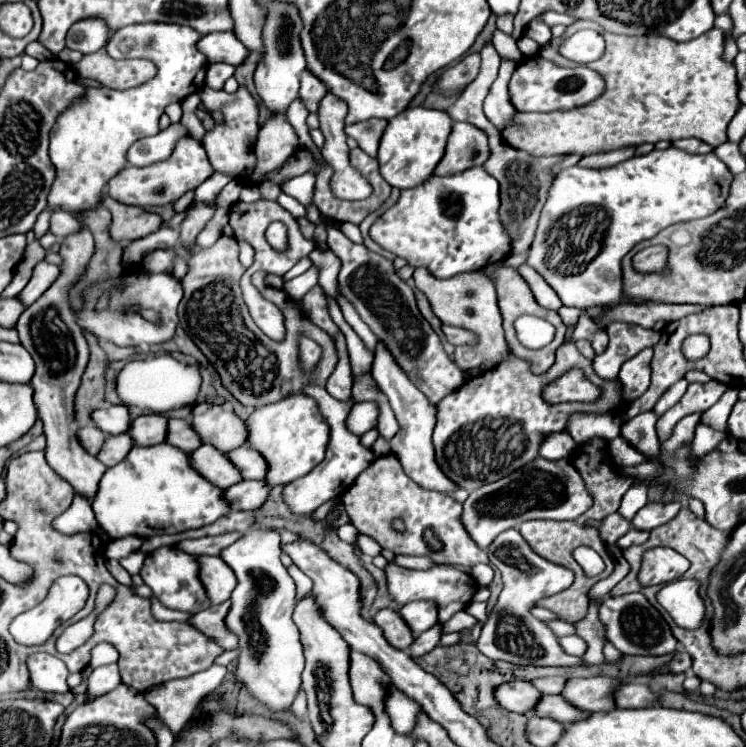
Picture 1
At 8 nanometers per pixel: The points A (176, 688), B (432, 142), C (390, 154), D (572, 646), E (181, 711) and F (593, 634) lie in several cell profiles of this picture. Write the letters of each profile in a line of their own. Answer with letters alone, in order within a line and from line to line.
A E
B C
D
F

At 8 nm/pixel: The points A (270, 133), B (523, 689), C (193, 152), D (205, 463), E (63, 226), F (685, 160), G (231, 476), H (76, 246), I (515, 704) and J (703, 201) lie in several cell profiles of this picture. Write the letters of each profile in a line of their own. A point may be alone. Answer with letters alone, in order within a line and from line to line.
A
B I
C
D G
E
F J
H

